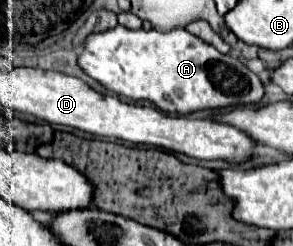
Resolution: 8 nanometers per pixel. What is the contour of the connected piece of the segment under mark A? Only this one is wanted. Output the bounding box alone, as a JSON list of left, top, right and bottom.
[79,25,265,115]

